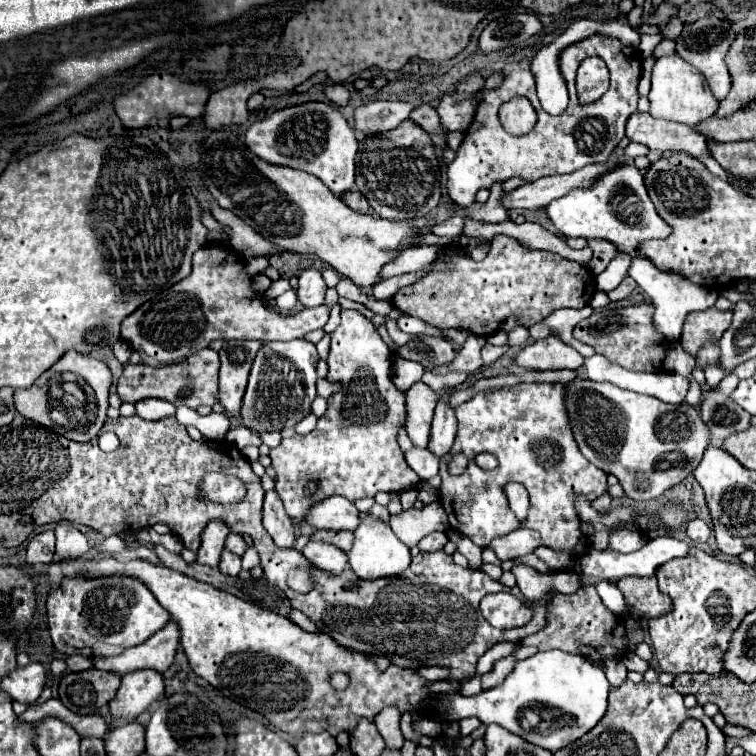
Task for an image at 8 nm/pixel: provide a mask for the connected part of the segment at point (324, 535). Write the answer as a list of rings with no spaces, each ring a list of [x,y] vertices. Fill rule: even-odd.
[[[316,531],[312,535],[312,541],[326,541],[332,543],[336,547],[340,547],[342,551],[350,551],[352,543],[354,543],[354,533],[352,531]]]

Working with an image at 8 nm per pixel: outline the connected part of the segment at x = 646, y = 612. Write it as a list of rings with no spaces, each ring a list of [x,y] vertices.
[[[624,577],[618,581],[618,589],[626,599],[630,613],[636,613],[642,621],[658,617],[672,607],[672,599],[658,591],[656,577]]]

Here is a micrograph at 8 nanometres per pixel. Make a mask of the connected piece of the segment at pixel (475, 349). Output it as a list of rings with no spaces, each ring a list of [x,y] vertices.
[[[470,335],[466,339],[466,343],[458,349],[456,353],[456,361],[452,361],[452,365],[444,365],[432,369],[431,372],[436,375],[444,375],[448,371],[464,371],[468,375],[476,373],[482,367],[482,357],[480,357],[480,349],[484,347],[486,339],[478,337],[478,335]]]

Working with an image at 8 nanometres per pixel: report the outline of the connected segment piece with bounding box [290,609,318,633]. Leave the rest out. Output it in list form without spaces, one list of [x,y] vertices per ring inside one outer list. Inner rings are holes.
[[[292,609],[292,611],[290,611],[290,619],[292,619],[298,627],[302,627],[304,631],[310,631],[310,633],[316,633],[316,631],[318,631],[318,629],[316,629],[316,625],[312,625],[312,621],[308,621],[308,617],[306,617],[304,613],[296,611],[296,609]]]

